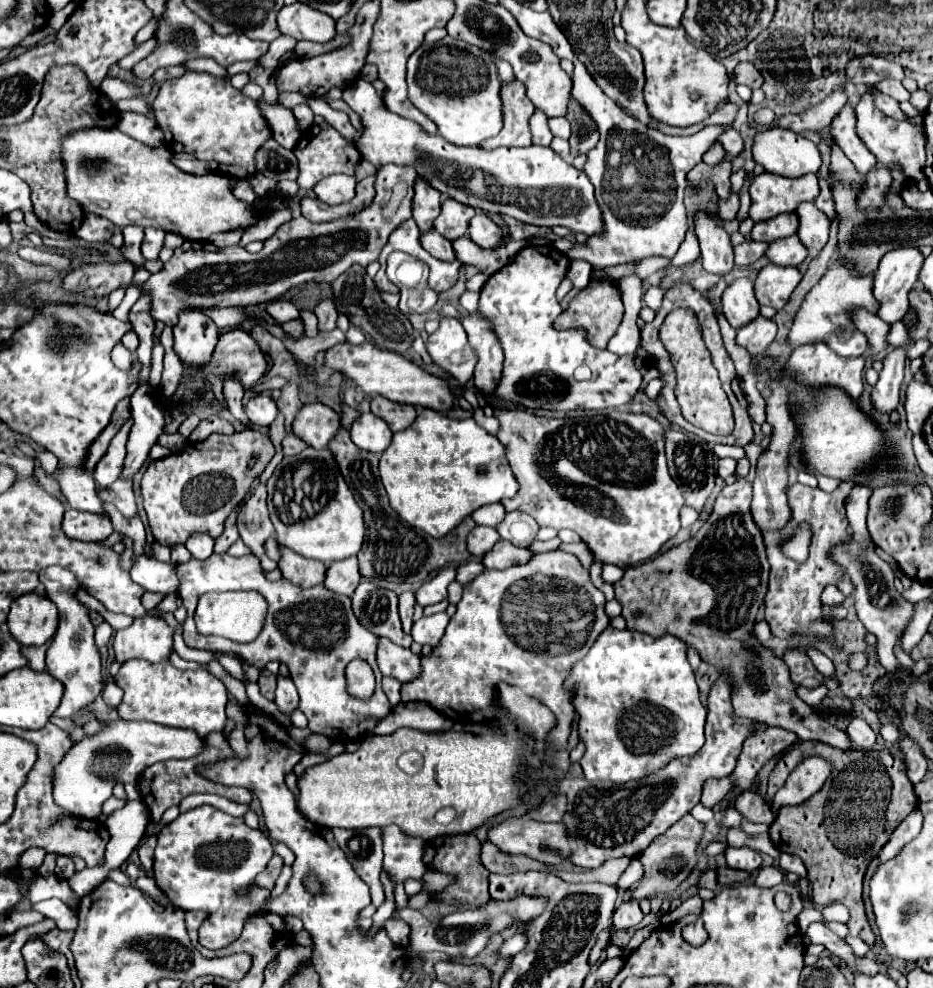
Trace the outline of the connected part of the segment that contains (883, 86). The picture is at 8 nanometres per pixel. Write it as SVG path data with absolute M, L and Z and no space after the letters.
M889 78L889 80L881 80L881 82L877 82L875 84L881 92L885 92L887 96L891 96L891 98L895 98L897 102L903 102L903 100L909 100L909 92L903 88L903 84L899 82L899 80L893 80L893 78Z

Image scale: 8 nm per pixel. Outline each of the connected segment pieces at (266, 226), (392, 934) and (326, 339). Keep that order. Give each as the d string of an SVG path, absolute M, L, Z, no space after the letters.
M281 210L281 212L273 212L265 218L259 218L259 222L253 226L253 230L245 230L239 246L247 246L253 240L261 240L265 242L267 238L271 238L283 224L287 224L291 220L291 212L289 210Z
M389 918L385 924L383 924L387 936L393 940L393 944L405 948L409 944L409 926L407 922L399 920L399 918Z
M335 330L333 334L323 334L323 336L317 336L317 338L309 338L309 336L303 336L303 338L285 338L283 340L283 344L285 344L285 348L293 354L293 356L297 356L303 364L307 364L307 368L309 368L309 374L311 376L315 376L313 374L313 370L311 370L311 364L313 364L313 360L315 360L315 354L317 352L325 352L327 348L331 348L337 340L345 340L345 336L339 332L339 330Z

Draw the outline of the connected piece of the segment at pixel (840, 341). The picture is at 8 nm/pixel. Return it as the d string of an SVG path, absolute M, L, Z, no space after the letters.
M835 260L827 268L823 278L805 296L793 320L793 326L789 330L787 344L791 346L791 350L795 350L805 344L821 342L821 344L827 344L837 356L859 358L867 350L867 336L853 326L851 310L857 310L857 308L865 308L867 312L877 314L879 302L873 296L873 276L859 274L851 262Z

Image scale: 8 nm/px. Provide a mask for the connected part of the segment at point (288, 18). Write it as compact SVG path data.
M301 2L283 6L281 12L277 14L277 24L283 34L293 36L295 40L327 42L335 36L333 18Z

